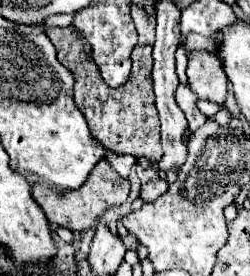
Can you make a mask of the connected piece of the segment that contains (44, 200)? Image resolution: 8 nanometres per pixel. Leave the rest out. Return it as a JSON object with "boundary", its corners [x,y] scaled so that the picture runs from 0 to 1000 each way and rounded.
{"boundary":[[[408,569],[392,583],[392,598],[368,612],[352,656],[304,685],[304,692],[264,692],[264,699],[240,699],[192,670],[128,670],[128,714],[144,721],[144,736],[176,757],[192,801],[208,815],[256,815],[272,822],[280,837],[344,837],[360,830],[408,779],[432,750],[448,743],[480,743],[512,721],[512,692],[520,692],[520,663],[512,649],[480,641],[432,591],[424,569]]]}

